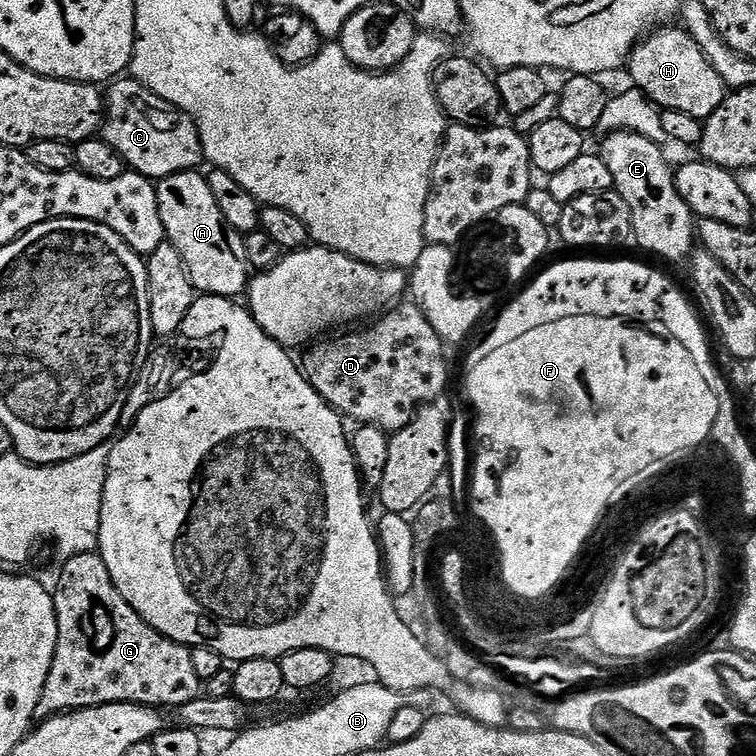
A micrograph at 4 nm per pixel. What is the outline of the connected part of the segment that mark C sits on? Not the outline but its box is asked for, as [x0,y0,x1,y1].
[102,78,204,182]

